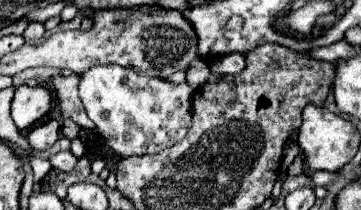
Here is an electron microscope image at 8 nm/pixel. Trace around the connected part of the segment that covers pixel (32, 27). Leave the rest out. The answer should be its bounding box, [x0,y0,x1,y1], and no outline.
[22,22,44,42]

